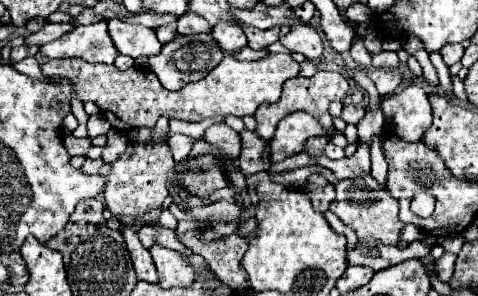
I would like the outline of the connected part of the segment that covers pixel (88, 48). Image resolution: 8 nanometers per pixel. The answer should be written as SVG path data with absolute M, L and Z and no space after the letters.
M106 20L88 26L74 26L68 34L50 44L44 44L40 50L48 58L78 56L86 62L102 62L102 64L114 64L118 56L118 50L108 36Z

